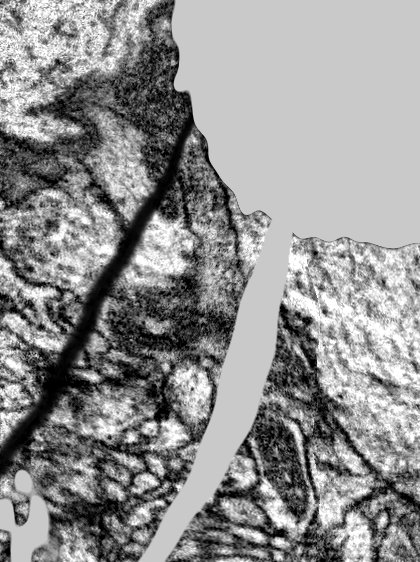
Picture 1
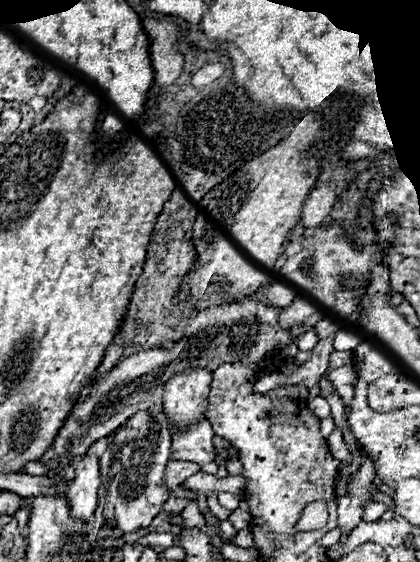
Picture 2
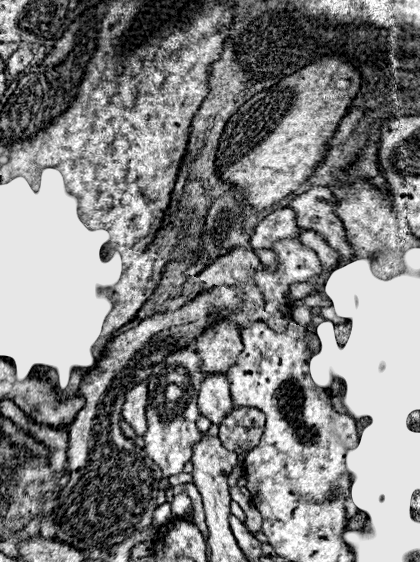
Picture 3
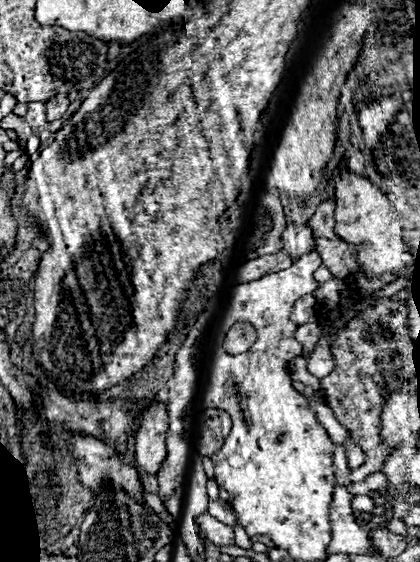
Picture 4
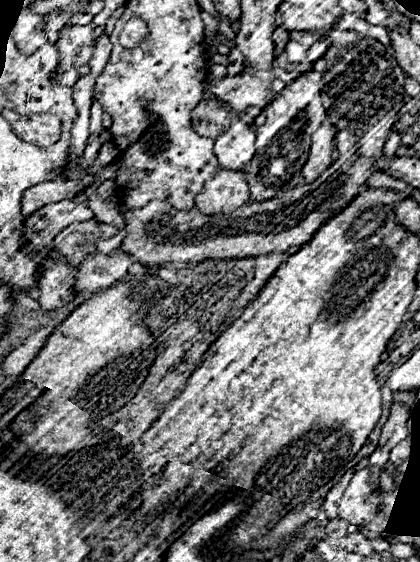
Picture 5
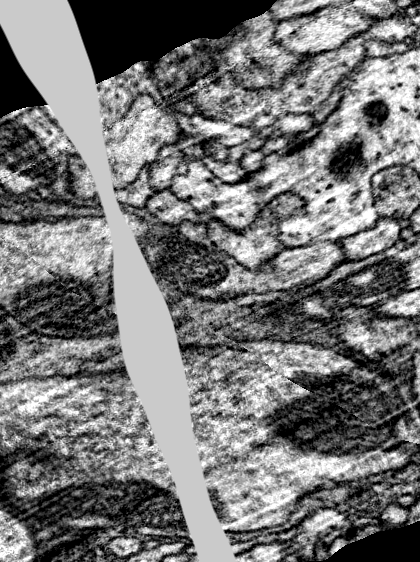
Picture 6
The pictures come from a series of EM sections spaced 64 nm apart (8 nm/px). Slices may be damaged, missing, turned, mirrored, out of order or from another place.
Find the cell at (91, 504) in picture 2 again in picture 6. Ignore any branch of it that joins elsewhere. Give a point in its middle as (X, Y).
(407, 304)

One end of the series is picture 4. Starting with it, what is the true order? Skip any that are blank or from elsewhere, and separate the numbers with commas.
4, 6, 3, 5, 2, 1

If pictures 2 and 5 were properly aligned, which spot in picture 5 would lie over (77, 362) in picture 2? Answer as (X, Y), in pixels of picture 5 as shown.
(305, 263)

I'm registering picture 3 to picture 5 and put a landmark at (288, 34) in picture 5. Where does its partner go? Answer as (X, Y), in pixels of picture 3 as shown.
(194, 518)

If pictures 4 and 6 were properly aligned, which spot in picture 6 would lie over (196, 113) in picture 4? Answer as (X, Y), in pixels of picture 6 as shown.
(62, 442)

